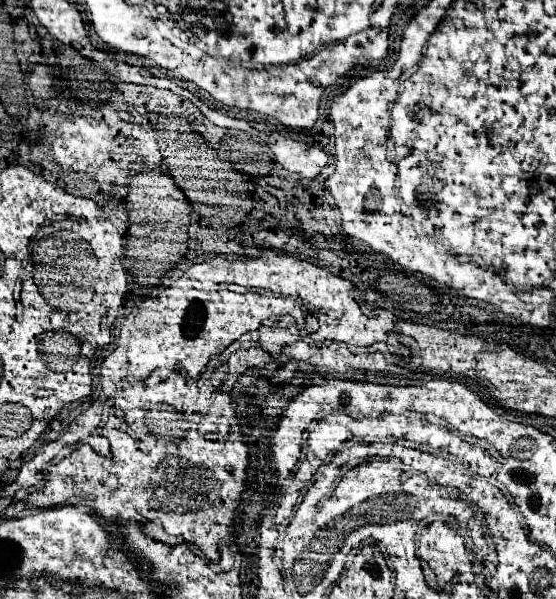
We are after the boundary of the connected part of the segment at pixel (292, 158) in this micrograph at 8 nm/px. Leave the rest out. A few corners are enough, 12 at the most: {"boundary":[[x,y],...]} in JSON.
{"boundary":[[281,135],[275,159],[287,171],[315,179],[327,165],[319,147]]}

